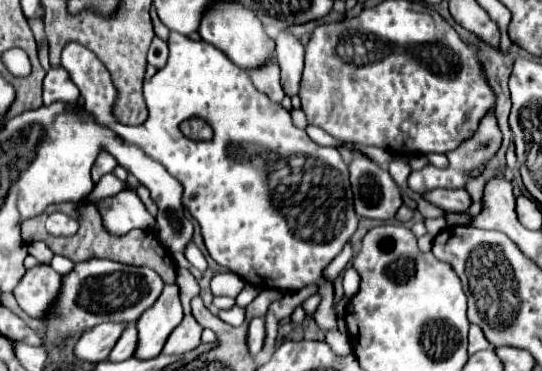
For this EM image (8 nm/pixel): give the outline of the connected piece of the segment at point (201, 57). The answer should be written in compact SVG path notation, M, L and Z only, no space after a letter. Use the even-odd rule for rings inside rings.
M170 32L168 48L170 56L166 66L146 80L146 104L150 116L142 126L126 126L114 118L112 108L118 98L118 90L110 72L94 52L78 42L68 42L62 50L62 66L78 86L84 108L94 114L98 122L110 126L118 136L128 138L128 142L142 146L146 154L162 162L164 168L184 186L182 204L192 218L198 220L204 244L220 266L258 288L296 292L308 284L320 284L322 302L314 314L314 320L322 330L336 330L338 324L332 310L334 290L330 282L324 282L322 270L342 252L358 228L358 216L354 212L348 182L348 166L344 164L340 152L336 148L326 148L312 142L306 130L292 124L290 112L282 108L282 104L276 104L258 92L248 74L234 66L218 48L202 40L192 42L190 38L174 32ZM192 116L202 118L214 130L212 140L196 142L188 140L180 132L180 124Z

